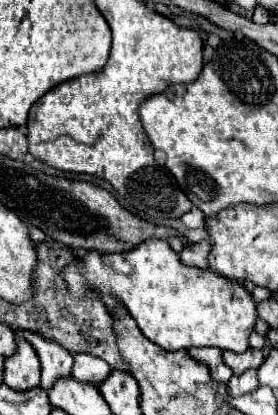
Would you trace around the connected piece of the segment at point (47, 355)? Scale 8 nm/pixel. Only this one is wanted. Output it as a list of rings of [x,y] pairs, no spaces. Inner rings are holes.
[[[24,332],[24,338],[36,348],[36,352],[40,356],[40,362],[42,362],[42,382],[40,382],[40,388],[44,388],[44,392],[52,390],[52,384],[58,378],[72,376],[74,358],[72,358],[72,354],[68,350],[64,350],[58,344],[50,342],[50,340],[44,340],[42,336],[32,334],[32,332]]]

